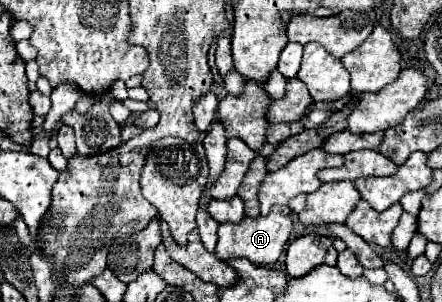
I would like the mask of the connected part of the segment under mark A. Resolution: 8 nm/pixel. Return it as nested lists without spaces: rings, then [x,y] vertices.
[[[274,206],[268,216],[258,218],[244,218],[238,224],[220,224],[218,226],[218,246],[216,246],[216,258],[228,260],[228,258],[248,258],[254,264],[260,266],[272,266],[280,260],[280,254],[284,246],[288,244],[288,236],[292,232],[292,220],[288,216],[286,206]]]

